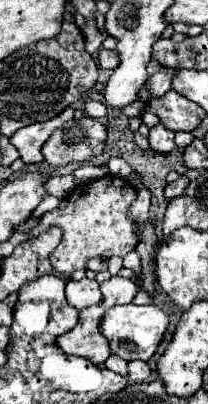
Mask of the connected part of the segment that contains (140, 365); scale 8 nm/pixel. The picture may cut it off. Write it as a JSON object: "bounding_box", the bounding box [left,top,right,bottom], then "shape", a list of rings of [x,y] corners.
{"bounding_box":[127,360,151,382],"shape":[[[141,360],[129,362],[129,374],[127,376],[131,382],[143,382],[149,378],[149,374],[151,374],[151,370],[149,370],[147,362],[141,362]]]}

